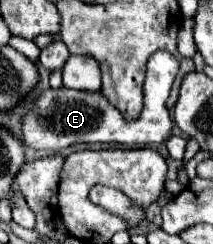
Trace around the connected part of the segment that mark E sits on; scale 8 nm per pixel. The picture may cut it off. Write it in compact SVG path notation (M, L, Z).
M155 52L147 64L147 78L143 88L145 108L137 120L127 122L119 110L109 106L101 92L81 92L81 90L45 90L35 102L35 110L29 110L23 120L25 142L35 150L59 150L81 142L115 142L127 146L151 146L165 142L173 132L173 120L165 108L165 100L179 72L179 62L169 52Z

